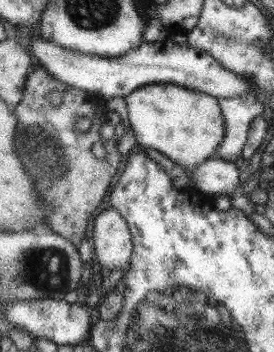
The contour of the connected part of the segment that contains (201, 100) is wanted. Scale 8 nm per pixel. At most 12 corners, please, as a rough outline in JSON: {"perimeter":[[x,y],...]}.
{"perimeter":[[151,83],[123,99],[136,144],[186,171],[224,137],[217,98]]}

